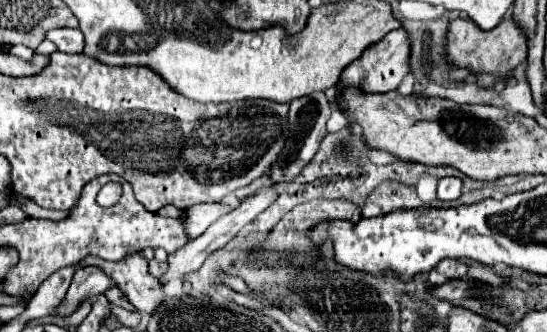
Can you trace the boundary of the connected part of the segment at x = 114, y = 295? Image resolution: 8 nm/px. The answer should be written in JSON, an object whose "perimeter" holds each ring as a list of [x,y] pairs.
{"perimeter":[[[114,285],[112,289],[108,289],[104,295],[108,297],[108,301],[112,301],[112,305],[118,305],[118,307],[124,307],[124,309],[128,309],[128,311],[134,311],[132,305],[130,305],[130,301],[122,295],[122,291],[120,291],[116,285]]]}

